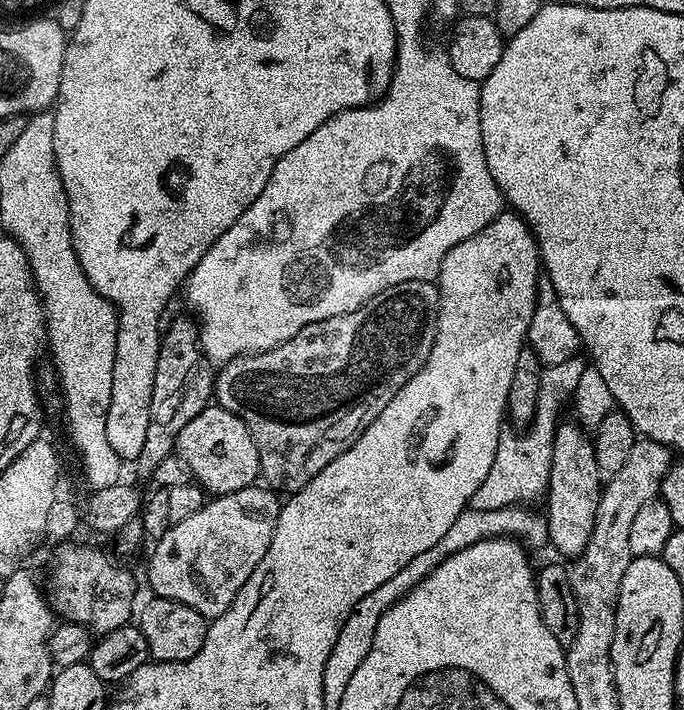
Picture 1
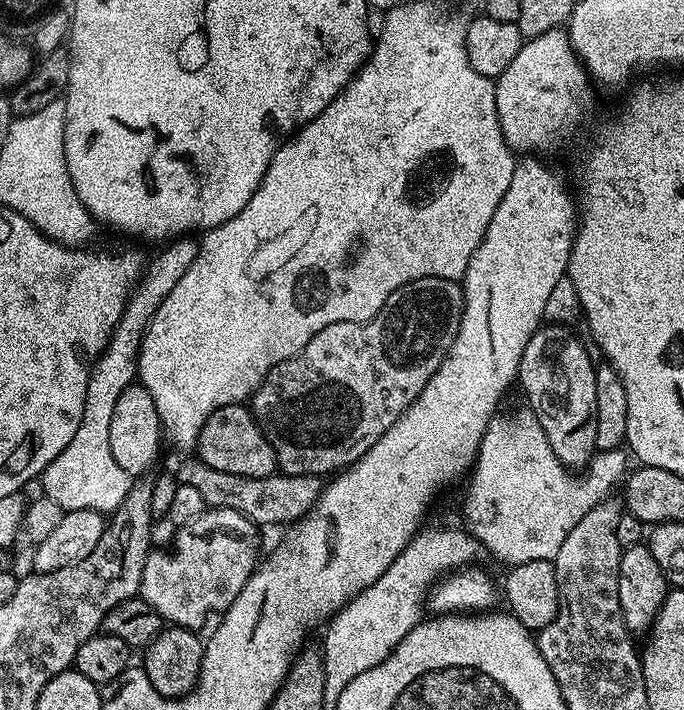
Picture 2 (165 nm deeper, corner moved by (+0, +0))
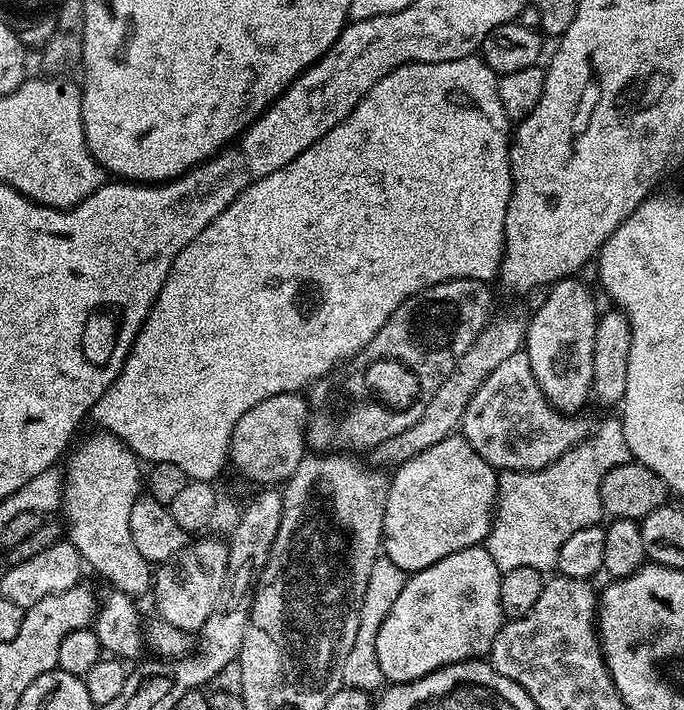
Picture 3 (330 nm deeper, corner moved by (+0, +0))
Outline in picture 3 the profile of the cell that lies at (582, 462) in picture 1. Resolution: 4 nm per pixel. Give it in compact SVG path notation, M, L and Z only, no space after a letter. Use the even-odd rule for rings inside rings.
M580 278L557 280L547 289L548 304L538 305L528 320L526 351L530 370L542 394L560 412L579 413L592 396L594 330L598 319L592 291Z

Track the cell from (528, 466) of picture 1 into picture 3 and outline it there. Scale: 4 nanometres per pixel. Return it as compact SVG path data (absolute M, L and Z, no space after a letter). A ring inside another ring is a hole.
M616 418L602 421L600 432L593 431L588 439L542 470L500 472L496 482L496 510L486 541L494 566L498 566L502 574L518 570L518 566L555 569L562 542L586 526L601 523L604 512L600 497L602 478L606 478L614 466L631 460L632 451L626 446L623 419Z

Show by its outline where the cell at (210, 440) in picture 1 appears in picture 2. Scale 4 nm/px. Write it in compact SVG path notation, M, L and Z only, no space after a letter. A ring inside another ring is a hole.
M243 403L215 408L214 414L204 417L199 434L195 455L206 462L206 466L214 466L214 470L226 470L226 474L242 474L246 478L266 478L277 471L274 450Z

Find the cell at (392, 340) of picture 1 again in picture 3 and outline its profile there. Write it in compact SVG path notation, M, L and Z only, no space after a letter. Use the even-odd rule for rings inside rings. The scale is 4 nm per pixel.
M447 280L429 288L423 288L418 294L414 294L400 303L394 310L394 314L390 314L390 318L384 323L382 330L378 330L376 337L357 356L352 357L351 360L347 361L346 366L339 370L327 372L321 380L315 381L307 389L306 399L310 413L306 429L307 447L316 454L331 454L333 452L352 454L360 450L356 448L365 448L365 450L377 448L379 444L386 442L386 438L394 438L394 434L402 434L402 430L414 426L414 422L418 422L420 414L426 410L430 398L434 398L434 390L438 390L438 386L442 386L442 382L446 382L446 374L450 374L450 370L454 370L458 358L462 358L462 354L466 354L466 350L470 350L474 338L478 338L480 331L488 324L490 319L488 311L492 308L492 292L488 288L491 287L483 280Z

